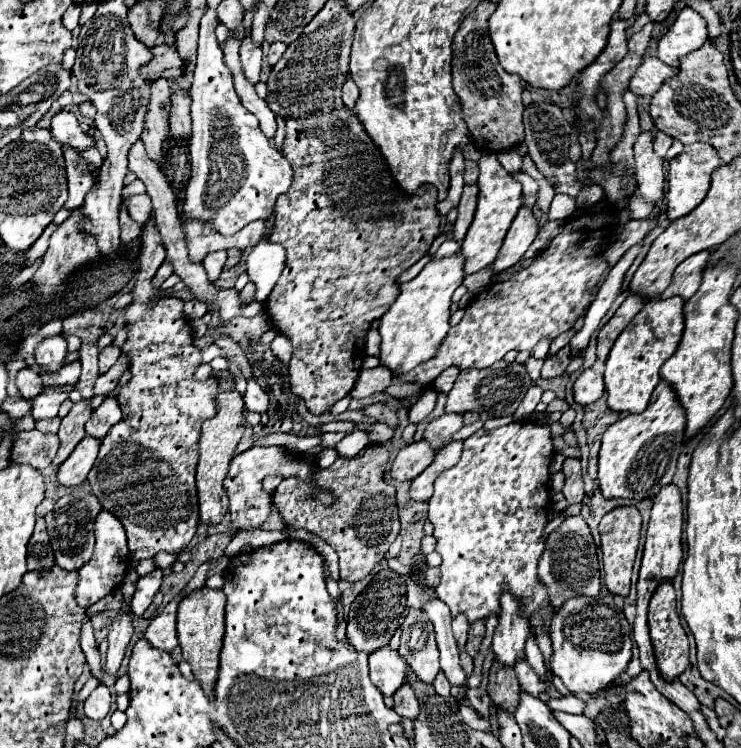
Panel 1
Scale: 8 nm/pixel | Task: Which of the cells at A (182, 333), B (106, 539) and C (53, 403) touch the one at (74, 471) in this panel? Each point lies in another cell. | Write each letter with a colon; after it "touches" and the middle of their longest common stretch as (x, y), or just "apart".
A: touches (94, 462)
B: apart
C: apart

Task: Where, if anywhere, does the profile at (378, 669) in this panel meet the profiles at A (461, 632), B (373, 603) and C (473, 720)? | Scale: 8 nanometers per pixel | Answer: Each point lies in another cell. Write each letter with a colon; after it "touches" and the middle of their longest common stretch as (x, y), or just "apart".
A: apart
B: touches (378, 648)
C: apart

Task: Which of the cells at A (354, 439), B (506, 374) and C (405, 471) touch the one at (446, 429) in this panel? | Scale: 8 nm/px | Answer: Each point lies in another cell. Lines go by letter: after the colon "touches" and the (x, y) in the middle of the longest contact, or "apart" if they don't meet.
A: apart
B: touches (453, 412)
C: touches (430, 445)

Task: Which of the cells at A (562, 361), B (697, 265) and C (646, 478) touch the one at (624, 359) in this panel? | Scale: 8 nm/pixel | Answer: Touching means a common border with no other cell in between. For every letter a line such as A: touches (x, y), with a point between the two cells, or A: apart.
A: apart
B: touches (672, 296)
C: touches (647, 403)

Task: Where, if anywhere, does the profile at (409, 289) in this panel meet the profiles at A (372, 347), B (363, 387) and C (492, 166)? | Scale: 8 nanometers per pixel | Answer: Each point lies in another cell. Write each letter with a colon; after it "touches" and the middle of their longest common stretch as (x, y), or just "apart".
A: touches (380, 341)
B: touches (387, 368)
C: touches (464, 262)

